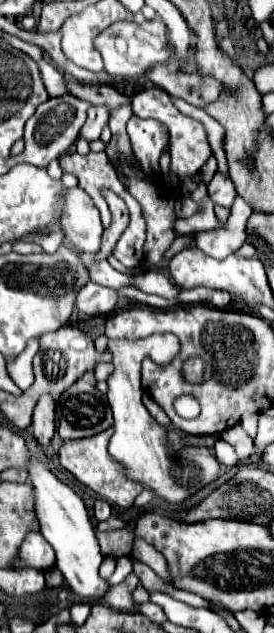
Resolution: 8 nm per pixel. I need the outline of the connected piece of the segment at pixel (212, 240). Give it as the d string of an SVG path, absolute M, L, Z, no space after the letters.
M237 197L227 219L227 227L221 231L197 233L193 237L193 247L201 249L203 253L216 259L223 259L225 255L235 253L247 239L245 225L247 225L247 219L251 213L253 213L253 209L241 197Z

